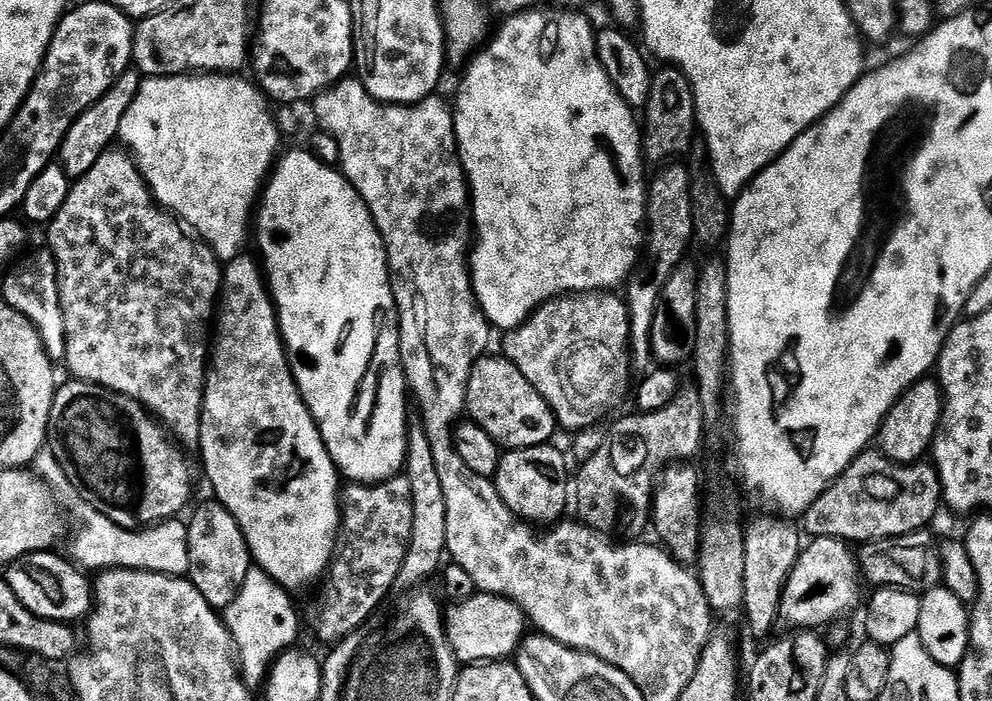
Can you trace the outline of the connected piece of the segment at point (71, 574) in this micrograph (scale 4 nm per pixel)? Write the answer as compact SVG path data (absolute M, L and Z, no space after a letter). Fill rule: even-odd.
M55 551L30 552L6 572L10 590L17 595L18 602L33 613L46 620L61 622L83 621L94 607L94 588L90 580L83 576L85 573L71 559L63 560L55 556Z

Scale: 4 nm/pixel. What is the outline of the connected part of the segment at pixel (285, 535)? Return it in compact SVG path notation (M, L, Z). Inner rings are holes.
M233 255L222 268L222 291L218 297L218 319L214 324L214 343L210 348L210 363L206 369L204 382L204 409L200 415L200 443L198 451L204 455L204 472L216 491L215 499L223 504L240 527L244 541L248 543L248 555L255 567L262 569L274 583L285 590L300 588L311 580L316 580L328 568L332 560L332 528L328 524L338 520L338 493L341 491L341 477L338 475L336 463L328 453L322 434L298 390L296 380L292 377L292 368L288 364L288 353L284 350L284 341L280 339L280 323L276 321L276 306L272 303L272 293L264 279L261 265L248 256Z

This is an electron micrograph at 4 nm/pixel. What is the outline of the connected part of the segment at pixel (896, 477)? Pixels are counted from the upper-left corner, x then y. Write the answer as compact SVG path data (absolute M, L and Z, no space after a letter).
M865 450L820 493L807 512L802 516L802 528L813 537L838 536L842 540L873 540L879 542L890 536L905 536L911 532L927 529L928 523L942 508L942 489L940 475L936 473L936 465L931 462L915 462L900 464L884 455L880 450Z

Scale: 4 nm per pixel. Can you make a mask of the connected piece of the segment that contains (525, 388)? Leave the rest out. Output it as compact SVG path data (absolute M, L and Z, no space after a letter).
M503 354L484 356L477 364L475 361L471 365L468 373L466 412L467 415L472 415L469 416L471 423L482 426L482 430L486 430L486 434L490 434L490 438L494 438L496 443L505 449L529 448L538 444L546 444L553 439L552 435L558 432L556 415L552 413L552 408L546 402L546 398L542 398L542 394L538 394L538 390L534 390L534 386L526 382L522 370L518 370L518 366L510 363L507 356Z

